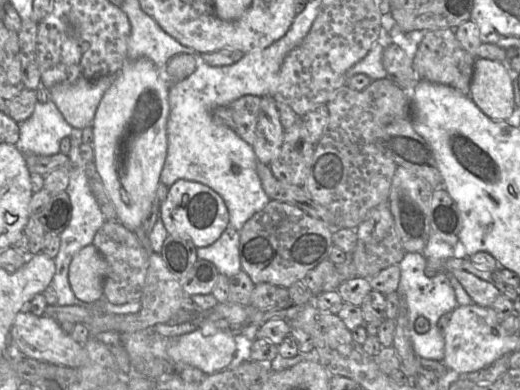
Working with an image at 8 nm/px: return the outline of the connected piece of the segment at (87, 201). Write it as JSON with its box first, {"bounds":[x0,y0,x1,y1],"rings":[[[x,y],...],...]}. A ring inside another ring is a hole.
{"bounds":[51,128,106,306],"rings":[[[72,128],[71,135],[68,135],[70,138],[70,150],[65,154],[70,161],[70,172],[69,172],[69,183],[66,189],[66,192],[69,195],[72,213],[68,226],[60,234],[60,248],[54,258],[55,261],[55,274],[52,278],[51,285],[54,287],[57,294],[57,305],[59,306],[70,306],[70,305],[79,305],[79,306],[89,306],[84,304],[82,301],[78,300],[74,295],[69,279],[69,265],[73,256],[80,251],[83,247],[93,244],[93,239],[99,228],[103,225],[106,218],[104,217],[99,205],[96,201],[95,196],[91,190],[88,177],[86,175],[86,162],[83,160],[80,147],[83,144],[82,142],[82,131],[76,128]]]}

